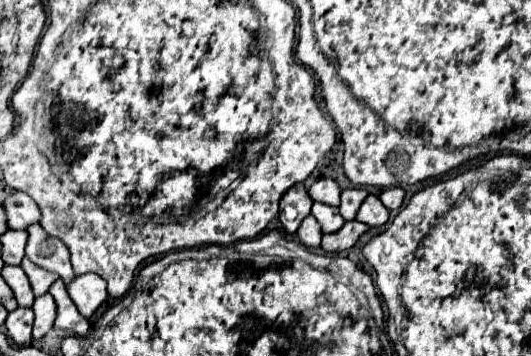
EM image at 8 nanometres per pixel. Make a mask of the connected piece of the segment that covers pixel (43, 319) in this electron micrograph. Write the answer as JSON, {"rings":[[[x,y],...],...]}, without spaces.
{"rings":[[[44,294],[44,296],[36,298],[32,310],[36,314],[32,336],[34,336],[34,340],[40,340],[54,326],[54,320],[56,320],[56,304],[54,304],[54,298],[50,294]]]}

